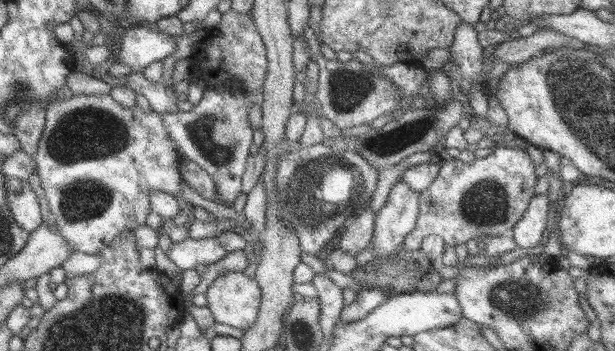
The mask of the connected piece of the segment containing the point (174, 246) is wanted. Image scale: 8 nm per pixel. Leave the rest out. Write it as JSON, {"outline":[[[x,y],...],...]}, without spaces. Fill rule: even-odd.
{"outline":[[[187,236],[183,240],[169,244],[165,255],[169,262],[179,270],[193,269],[197,264],[214,264],[225,256],[225,249],[215,241],[215,237],[192,239]]]}

